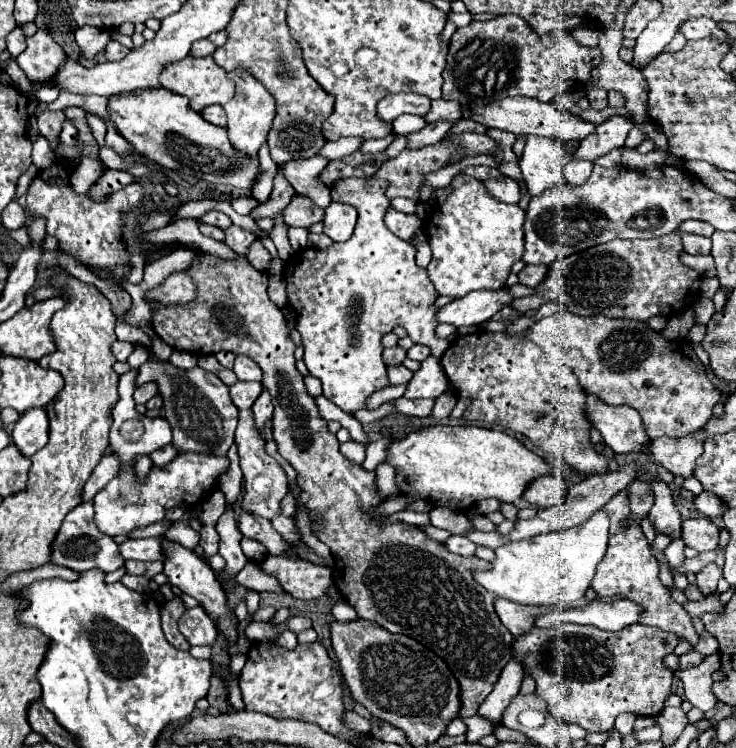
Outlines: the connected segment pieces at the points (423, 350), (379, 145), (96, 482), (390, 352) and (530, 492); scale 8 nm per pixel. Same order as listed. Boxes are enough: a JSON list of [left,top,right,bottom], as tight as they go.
[[408,344,430,362],[360,132,395,152],[82,454,118,500],[382,346,406,366],[524,476,566,510]]

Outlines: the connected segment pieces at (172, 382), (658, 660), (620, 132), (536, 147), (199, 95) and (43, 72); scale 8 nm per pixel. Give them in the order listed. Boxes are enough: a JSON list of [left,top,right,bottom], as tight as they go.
[[136,356,238,456],[514,624,682,732],[576,116,634,162],[520,136,564,196],[160,56,234,112],[16,30,66,84]]

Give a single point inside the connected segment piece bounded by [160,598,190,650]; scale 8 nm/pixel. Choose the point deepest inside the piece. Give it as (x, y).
(171, 611)

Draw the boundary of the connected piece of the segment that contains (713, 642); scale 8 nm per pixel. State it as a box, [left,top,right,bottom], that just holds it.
[694,630,718,656]

